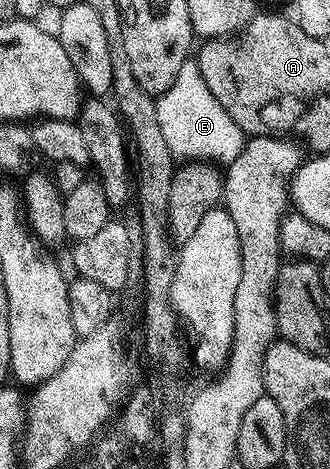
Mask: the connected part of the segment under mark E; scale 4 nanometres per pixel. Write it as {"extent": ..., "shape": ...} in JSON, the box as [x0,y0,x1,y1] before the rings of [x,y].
{"extent":[157,59,244,167],"shape":[[[188,59],[183,63],[180,71],[176,71],[172,87],[168,87],[157,102],[160,132],[176,159],[186,163],[217,163],[226,167],[240,155],[244,144],[242,128],[235,123],[232,115],[228,115],[228,111],[224,111],[224,107],[220,107],[220,103],[216,103],[216,95],[208,91],[208,83],[204,83],[200,75],[197,60]]]}

